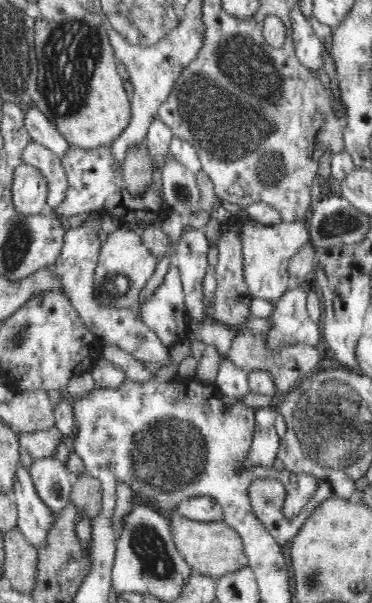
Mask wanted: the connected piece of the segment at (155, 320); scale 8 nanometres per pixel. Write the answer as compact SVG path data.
M176 265L168 269L162 281L140 305L139 317L166 346L172 347L186 337L188 313L181 274Z

